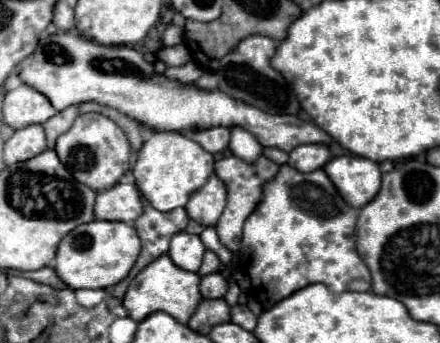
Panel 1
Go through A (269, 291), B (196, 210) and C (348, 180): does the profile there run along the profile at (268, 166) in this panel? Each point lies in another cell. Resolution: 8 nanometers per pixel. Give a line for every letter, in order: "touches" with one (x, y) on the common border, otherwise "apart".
A: touches (256, 204)
B: touches (226, 195)
C: apart

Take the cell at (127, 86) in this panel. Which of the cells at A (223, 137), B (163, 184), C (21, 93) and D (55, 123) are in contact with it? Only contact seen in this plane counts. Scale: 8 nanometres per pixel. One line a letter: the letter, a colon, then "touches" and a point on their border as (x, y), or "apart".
A: touches (210, 128)
B: touches (171, 130)
C: touches (44, 96)
D: touches (66, 107)

